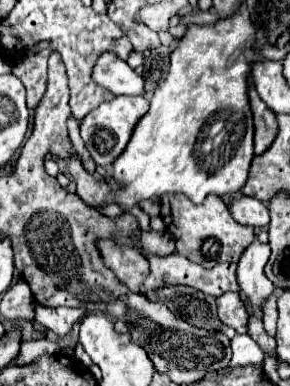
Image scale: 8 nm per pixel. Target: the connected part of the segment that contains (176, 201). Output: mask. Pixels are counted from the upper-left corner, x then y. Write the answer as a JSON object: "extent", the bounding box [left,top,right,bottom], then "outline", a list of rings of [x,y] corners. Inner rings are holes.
{"extent":[160,193,256,269],"outline":[[[182,193],[162,195],[160,197],[160,217],[162,217],[168,233],[176,241],[176,253],[184,255],[184,257],[188,257],[188,261],[204,265],[208,269],[212,269],[212,265],[218,265],[224,261],[238,263],[244,249],[256,237],[252,227],[248,227],[248,225],[244,227],[230,217],[228,205],[216,195],[208,195],[204,199],[204,203],[200,203],[200,205],[192,203]]]}

